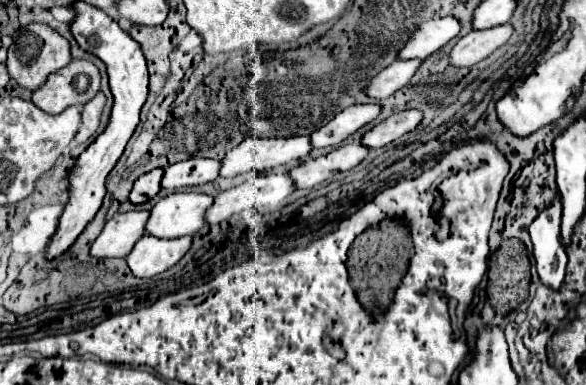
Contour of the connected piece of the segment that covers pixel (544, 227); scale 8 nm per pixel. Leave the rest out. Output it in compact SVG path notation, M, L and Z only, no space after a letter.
M557 194L555 200L549 206L545 206L529 226L539 278L553 290L561 286L567 266L567 252L565 246L559 242L559 226L561 226L561 202Z

